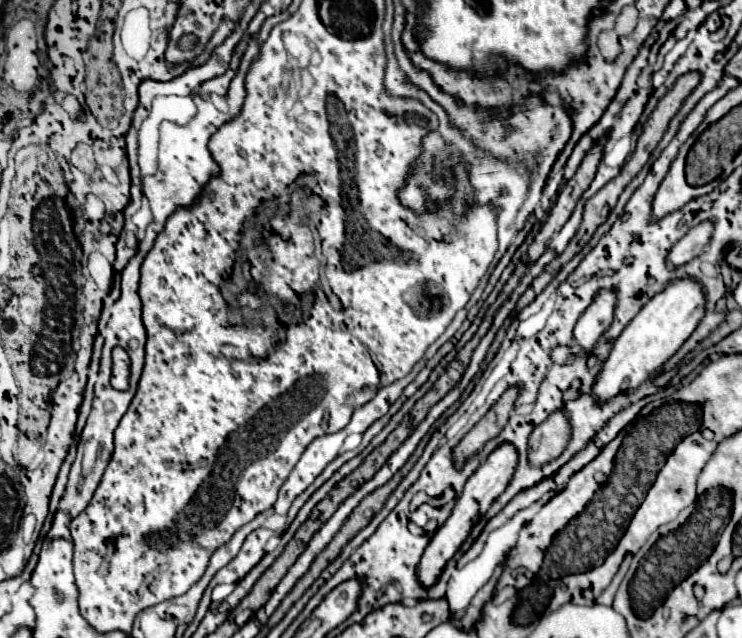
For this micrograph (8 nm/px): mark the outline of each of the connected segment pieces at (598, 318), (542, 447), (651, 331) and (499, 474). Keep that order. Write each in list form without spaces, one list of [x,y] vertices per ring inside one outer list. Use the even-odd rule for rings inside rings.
[[[602,288],[596,292],[592,304],[584,310],[574,328],[574,342],[578,344],[580,354],[590,354],[598,338],[610,328],[616,302],[616,292],[612,288]]]
[[[566,410],[552,412],[528,440],[528,460],[536,466],[542,466],[564,452],[564,446],[570,440],[570,422]]]
[[[696,278],[672,280],[664,286],[662,292],[654,294],[642,310],[630,320],[624,332],[614,342],[610,356],[604,360],[604,368],[596,378],[592,394],[604,402],[620,392],[636,390],[644,380],[652,378],[652,372],[658,372],[662,364],[688,340],[696,330],[698,322],[706,314],[706,294],[704,286]]]
[[[504,442],[468,478],[460,498],[456,500],[456,506],[454,506],[450,518],[444,522],[444,526],[440,530],[436,530],[434,538],[430,540],[430,544],[426,546],[426,550],[422,554],[422,560],[420,560],[420,566],[418,566],[418,578],[420,578],[422,586],[428,588],[428,586],[432,586],[438,580],[438,576],[442,574],[446,562],[456,554],[460,544],[468,538],[468,532],[472,530],[472,526],[480,520],[480,516],[484,516],[484,512],[490,508],[490,504],[506,490],[506,486],[508,486],[508,482],[510,482],[510,478],[514,474],[516,464],[518,464],[516,448],[510,442]]]

